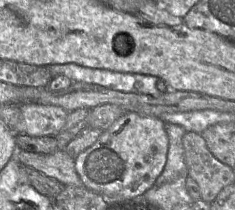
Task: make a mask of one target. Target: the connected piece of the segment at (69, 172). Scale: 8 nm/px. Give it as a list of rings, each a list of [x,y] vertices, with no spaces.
[[[57,149],[51,154],[20,150],[18,161],[26,167],[33,168],[48,177],[54,178],[65,186],[85,187],[76,172],[74,159],[65,149]]]

